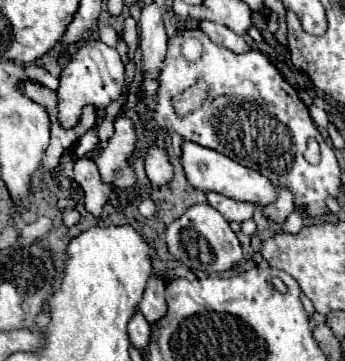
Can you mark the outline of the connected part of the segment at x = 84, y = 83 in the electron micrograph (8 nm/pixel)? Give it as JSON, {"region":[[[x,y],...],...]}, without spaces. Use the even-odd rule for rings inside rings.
{"region":[[[87,39],[83,45],[71,55],[67,67],[61,71],[59,87],[57,87],[57,109],[59,109],[59,125],[63,129],[73,129],[79,119],[85,105],[93,105],[95,109],[103,109],[111,105],[123,87],[125,81],[125,67],[121,63],[121,57],[115,49],[107,47],[99,39]]]}

